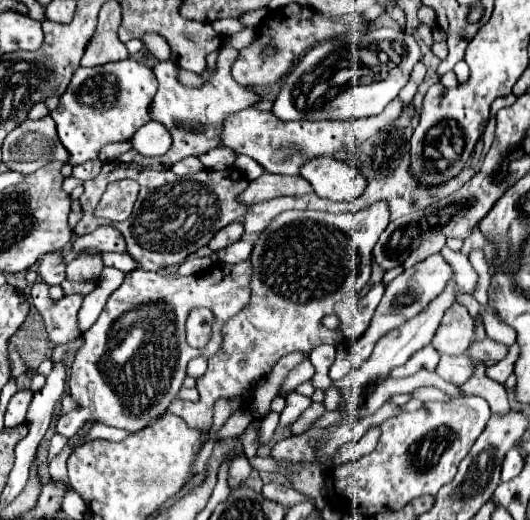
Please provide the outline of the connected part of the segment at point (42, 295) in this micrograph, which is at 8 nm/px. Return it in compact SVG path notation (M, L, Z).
M34 283L30 295L32 295L32 305L44 317L48 339L54 345L62 345L62 343L74 341L78 337L76 315L78 315L78 309L80 309L84 297L66 295L54 303L48 297L48 285L46 283Z

